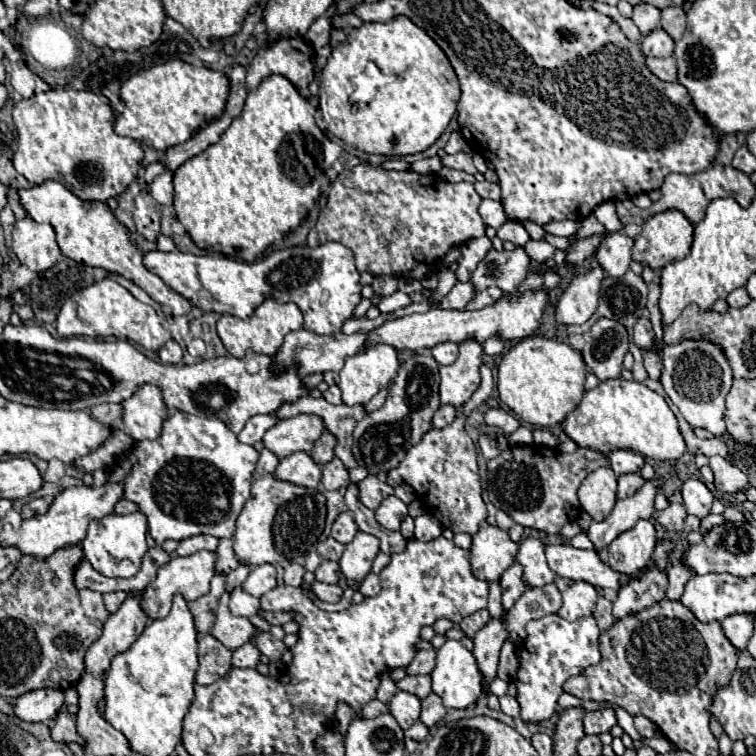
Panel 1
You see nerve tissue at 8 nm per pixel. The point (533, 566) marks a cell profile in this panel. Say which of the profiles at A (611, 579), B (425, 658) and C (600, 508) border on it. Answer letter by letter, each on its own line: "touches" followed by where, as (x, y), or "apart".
A: touches (547, 563)
B: apart
C: apart

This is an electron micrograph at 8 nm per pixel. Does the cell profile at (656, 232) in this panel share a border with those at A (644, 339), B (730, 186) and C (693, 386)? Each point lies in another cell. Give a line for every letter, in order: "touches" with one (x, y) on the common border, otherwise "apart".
A: apart
B: touches (670, 209)
C: apart

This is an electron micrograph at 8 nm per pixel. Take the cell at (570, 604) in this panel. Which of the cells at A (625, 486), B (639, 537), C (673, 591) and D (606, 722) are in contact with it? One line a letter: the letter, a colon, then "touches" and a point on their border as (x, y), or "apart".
A: apart
B: apart
C: apart
D: apart

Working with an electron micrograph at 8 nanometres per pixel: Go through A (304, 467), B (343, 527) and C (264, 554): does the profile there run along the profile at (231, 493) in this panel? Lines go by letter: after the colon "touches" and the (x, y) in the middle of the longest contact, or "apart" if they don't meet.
A: apart
B: apart
C: touches (242, 506)

